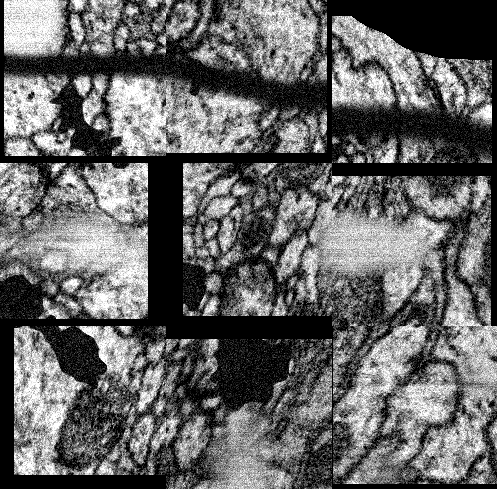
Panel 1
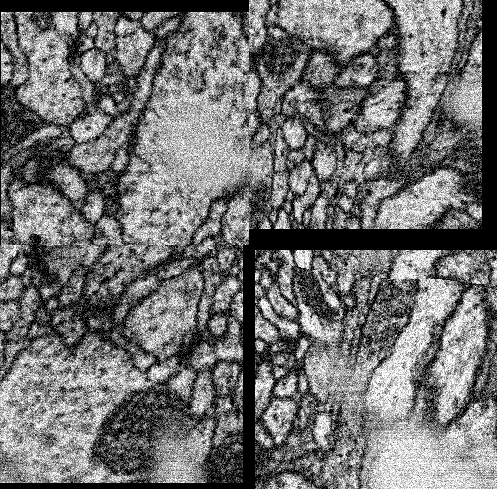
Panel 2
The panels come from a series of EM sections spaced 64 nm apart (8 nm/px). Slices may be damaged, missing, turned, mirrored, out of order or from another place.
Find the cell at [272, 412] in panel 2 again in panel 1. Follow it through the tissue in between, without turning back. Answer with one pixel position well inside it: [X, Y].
[194, 438]

